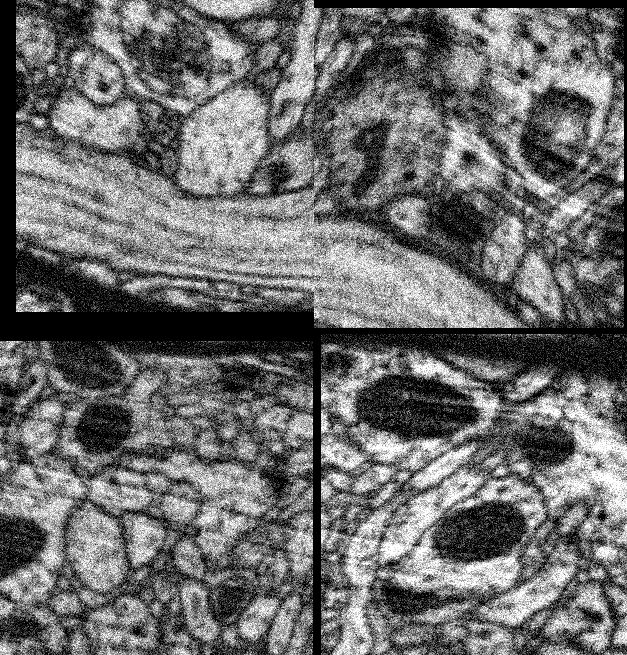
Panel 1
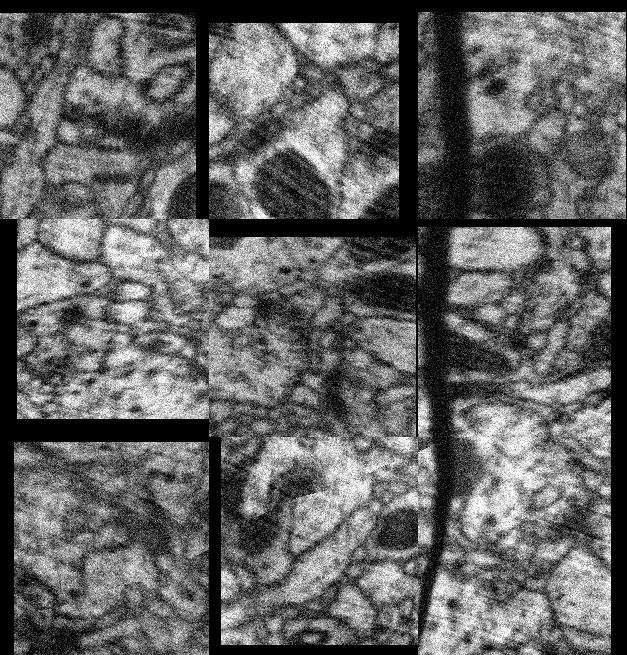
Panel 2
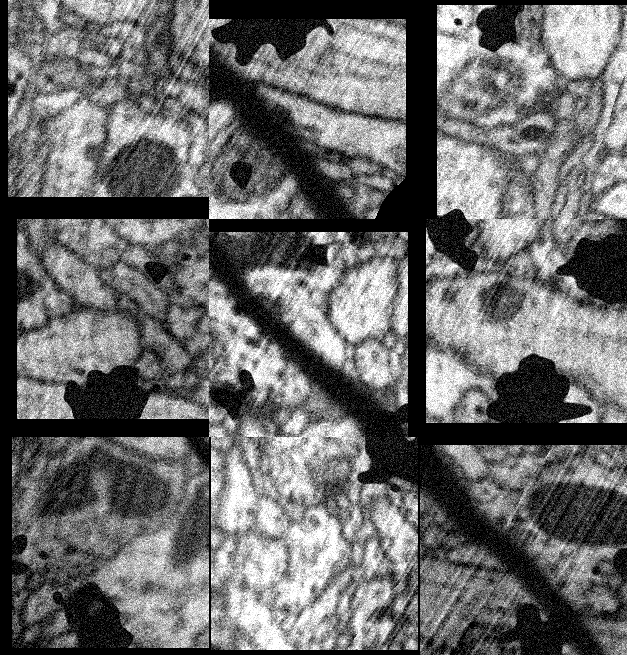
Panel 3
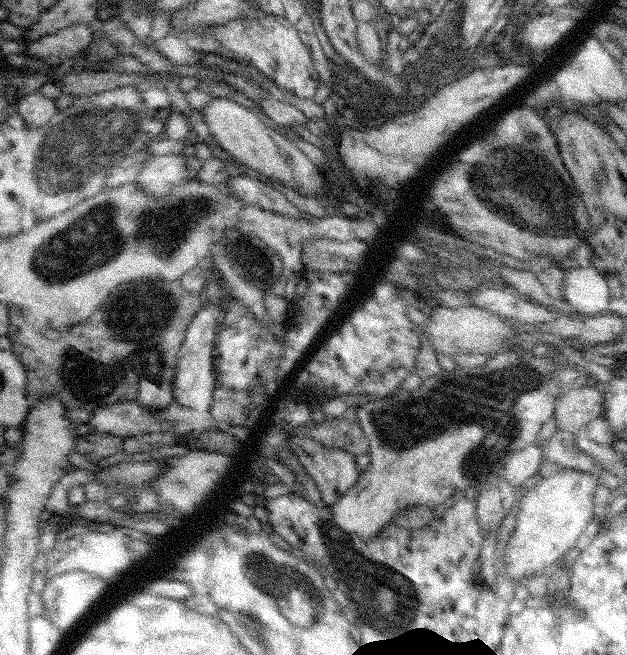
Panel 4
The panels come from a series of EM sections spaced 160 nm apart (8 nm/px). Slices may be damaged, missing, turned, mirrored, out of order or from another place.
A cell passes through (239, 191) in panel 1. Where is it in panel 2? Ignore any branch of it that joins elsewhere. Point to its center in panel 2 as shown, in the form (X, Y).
(257, 60)

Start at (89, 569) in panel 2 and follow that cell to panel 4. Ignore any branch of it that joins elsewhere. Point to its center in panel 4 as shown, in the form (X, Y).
(553, 516)

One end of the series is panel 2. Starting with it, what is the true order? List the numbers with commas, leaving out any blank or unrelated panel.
2, 1, 3, 4

